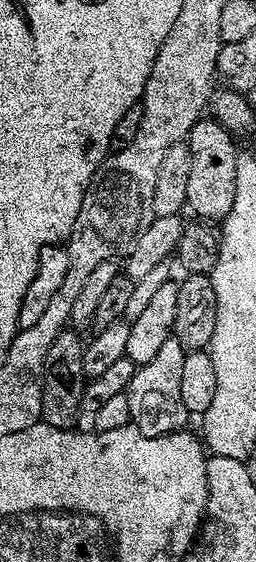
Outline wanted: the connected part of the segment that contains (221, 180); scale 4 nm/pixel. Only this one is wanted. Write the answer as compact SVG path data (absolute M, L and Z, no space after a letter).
M204 117L195 123L190 131L187 144L190 149L190 169L187 207L200 220L219 223L233 209L236 193L236 157L238 146L235 147L232 132L224 129L213 117Z

